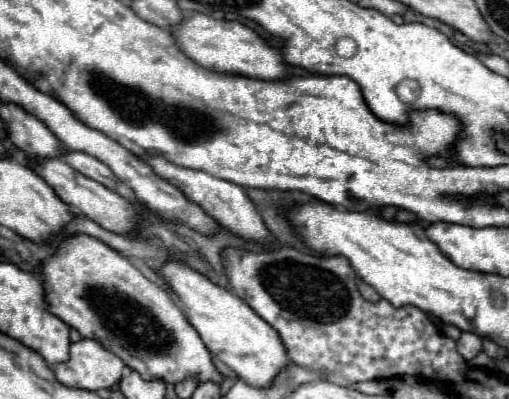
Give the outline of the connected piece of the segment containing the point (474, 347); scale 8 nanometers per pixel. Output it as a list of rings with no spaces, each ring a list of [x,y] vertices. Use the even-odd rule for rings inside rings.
[[[462,332],[456,346],[458,346],[458,352],[464,360],[472,360],[482,350],[482,338],[476,336],[474,332]]]

